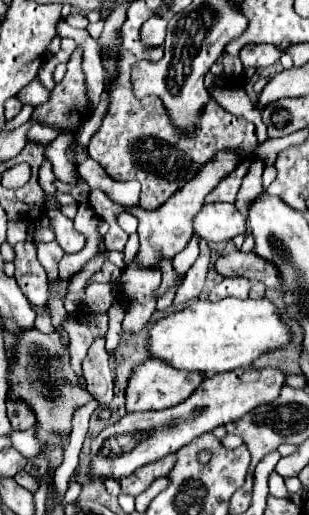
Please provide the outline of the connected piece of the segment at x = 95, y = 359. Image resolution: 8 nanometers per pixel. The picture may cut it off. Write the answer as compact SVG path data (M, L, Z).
M95 338L85 360L83 360L83 376L87 382L87 392L103 406L113 398L113 376L109 368L109 352L105 348L105 338Z

